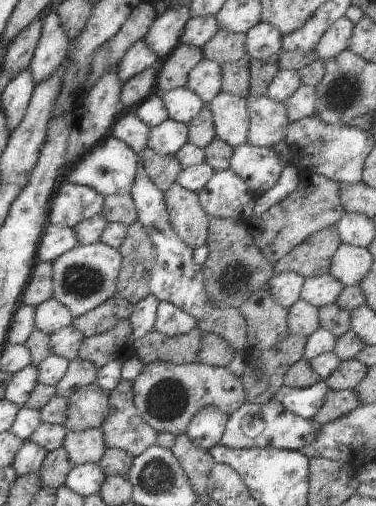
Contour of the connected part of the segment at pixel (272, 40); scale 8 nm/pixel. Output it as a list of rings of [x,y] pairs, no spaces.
[[[262,21],[251,27],[245,38],[247,58],[253,61],[272,60],[283,47],[282,34],[273,25]]]

